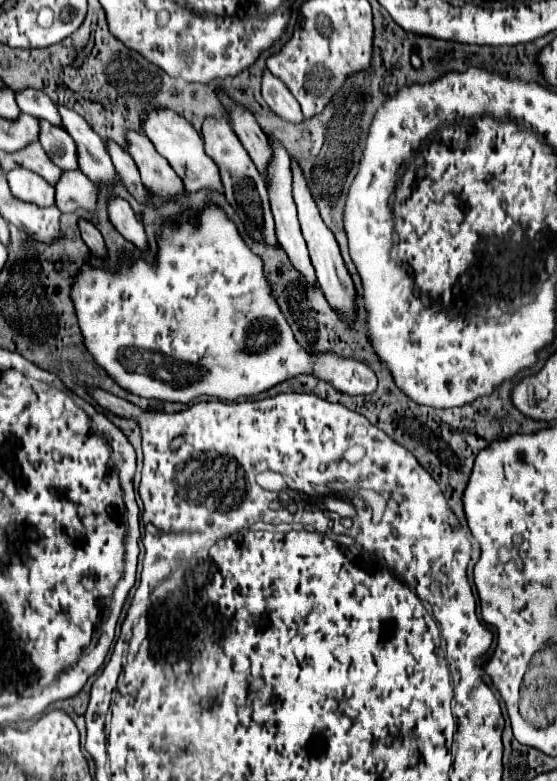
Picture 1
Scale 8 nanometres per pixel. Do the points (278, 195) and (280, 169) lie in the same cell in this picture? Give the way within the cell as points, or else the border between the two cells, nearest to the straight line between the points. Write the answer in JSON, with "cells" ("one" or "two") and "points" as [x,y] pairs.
{"cells":"one","points":[[279,182]]}

